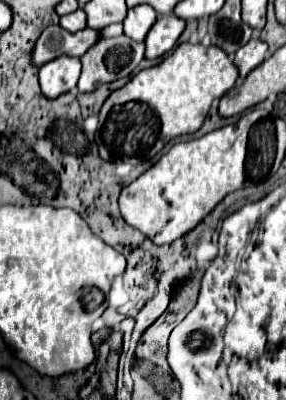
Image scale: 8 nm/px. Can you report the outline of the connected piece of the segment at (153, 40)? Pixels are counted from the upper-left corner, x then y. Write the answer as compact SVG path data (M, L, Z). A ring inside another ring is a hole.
M160 16L154 24L154 28L150 28L148 36L146 36L146 58L154 60L164 56L166 52L170 52L176 42L178 36L182 34L186 22L182 22L180 18L170 16Z

